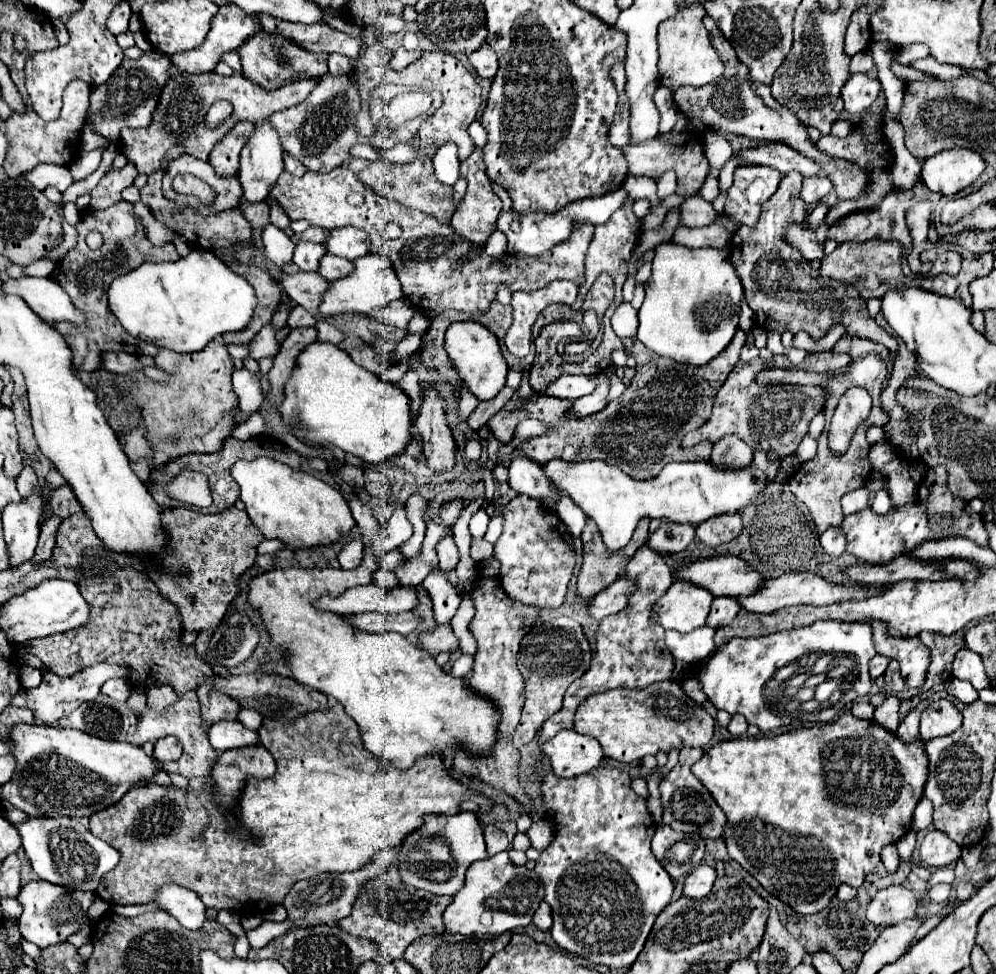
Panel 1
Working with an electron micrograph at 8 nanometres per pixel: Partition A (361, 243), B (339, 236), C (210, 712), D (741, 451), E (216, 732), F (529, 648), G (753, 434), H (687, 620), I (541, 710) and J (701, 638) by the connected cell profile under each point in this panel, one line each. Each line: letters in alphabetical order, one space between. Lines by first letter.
A B
C
D
E
F I
G
H
J

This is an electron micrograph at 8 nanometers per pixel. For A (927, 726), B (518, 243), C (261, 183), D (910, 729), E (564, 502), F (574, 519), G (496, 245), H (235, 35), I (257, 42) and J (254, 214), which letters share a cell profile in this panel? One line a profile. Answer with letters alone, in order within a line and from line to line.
A
B
C
D
E F
G
H
I
J

